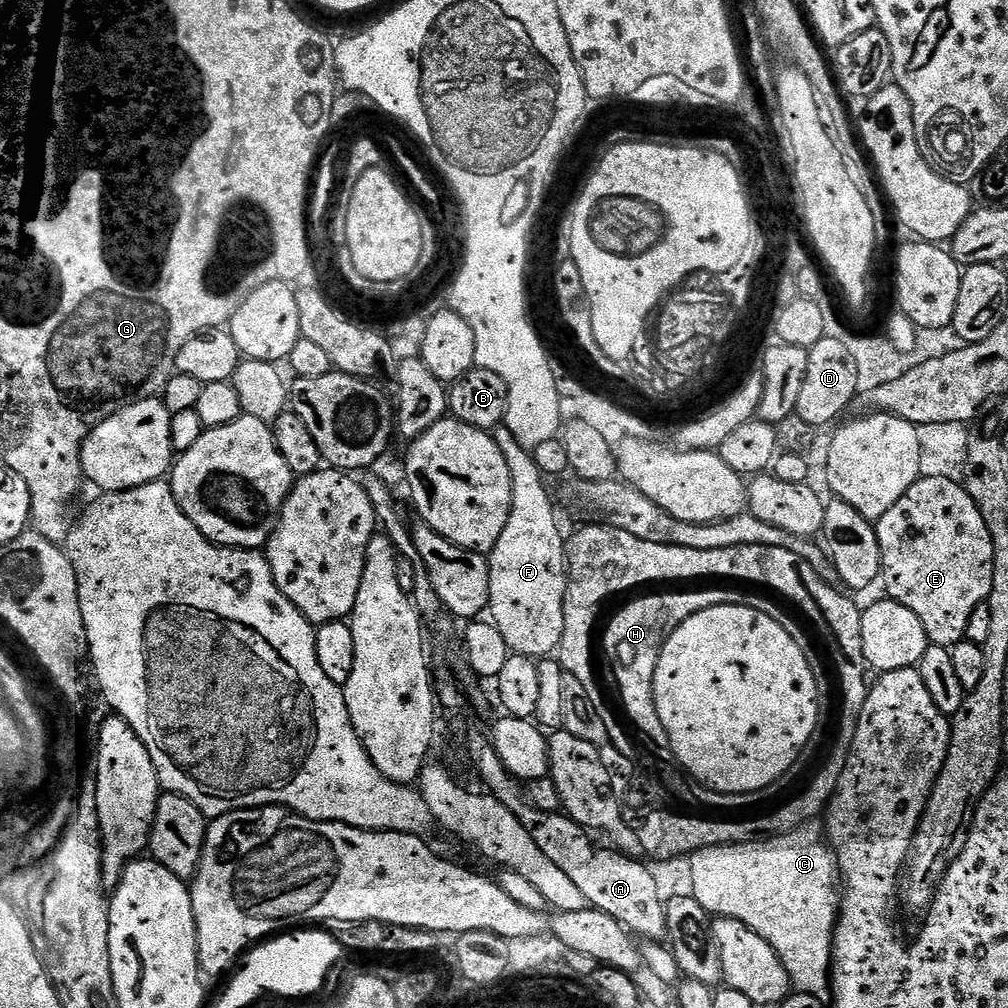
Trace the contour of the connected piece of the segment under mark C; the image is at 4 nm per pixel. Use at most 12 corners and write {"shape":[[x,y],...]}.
{"shape":[[819,819],[693,853],[693,894],[827,997],[840,915]]}

